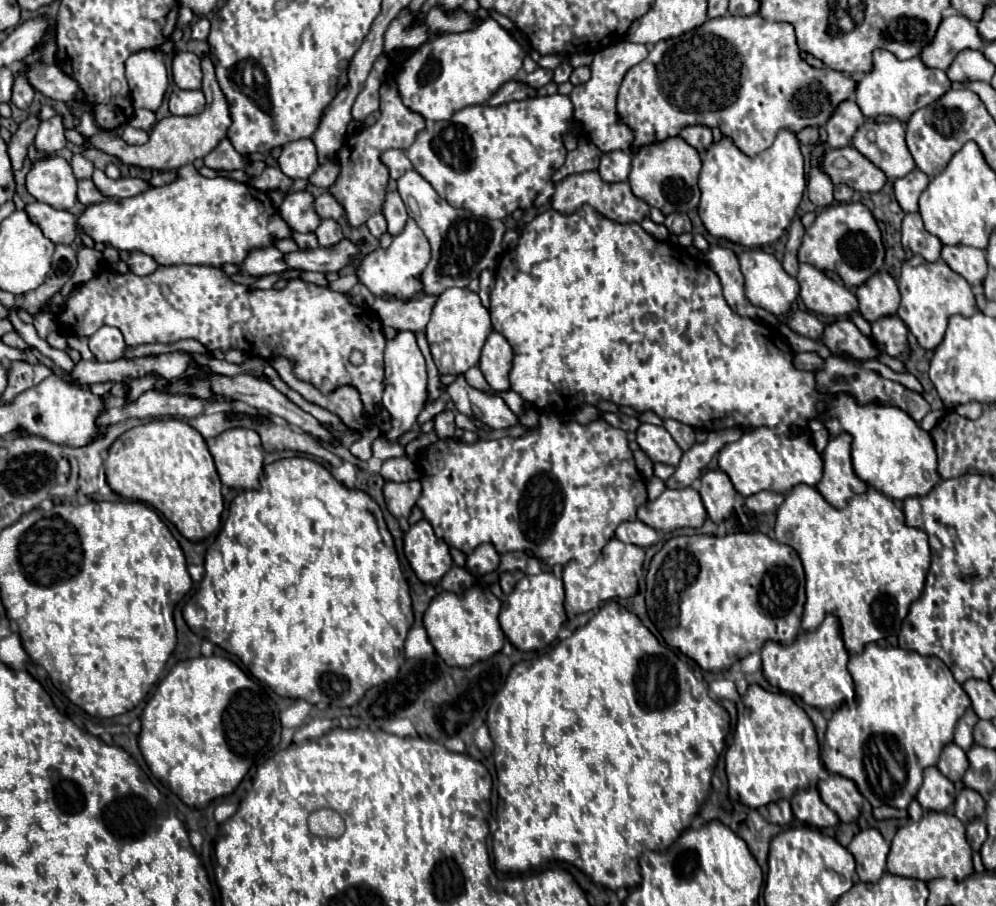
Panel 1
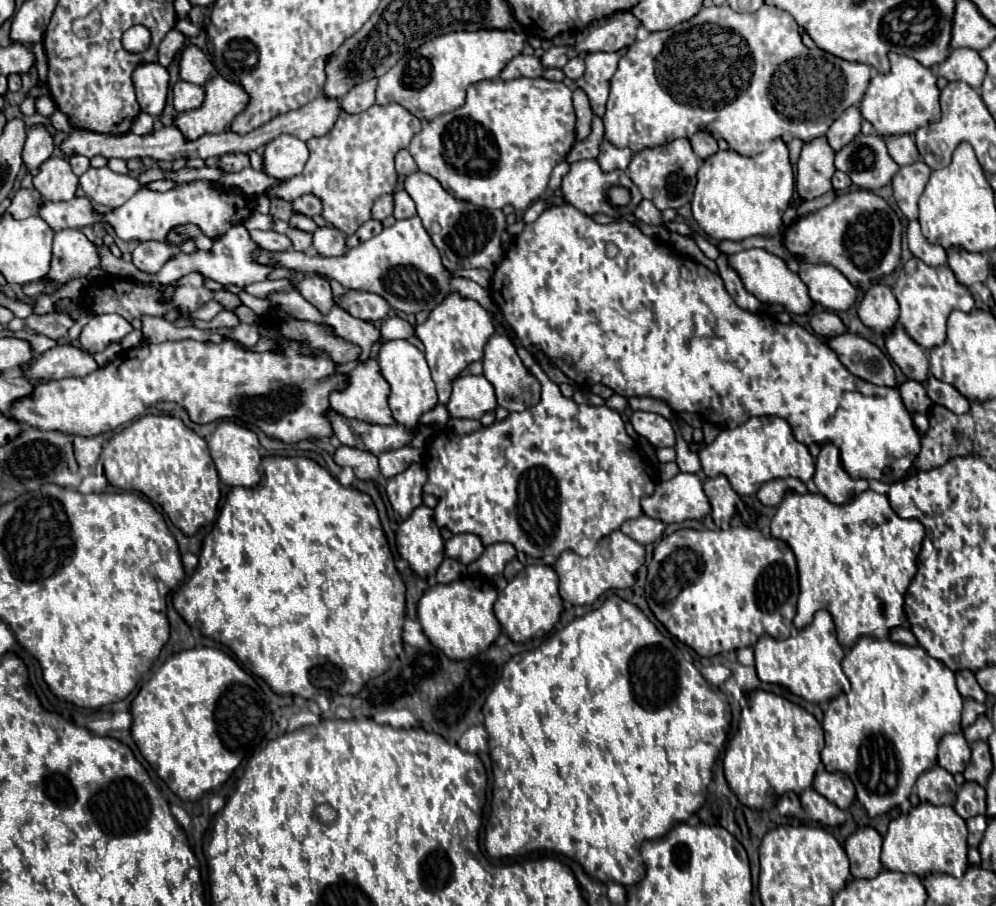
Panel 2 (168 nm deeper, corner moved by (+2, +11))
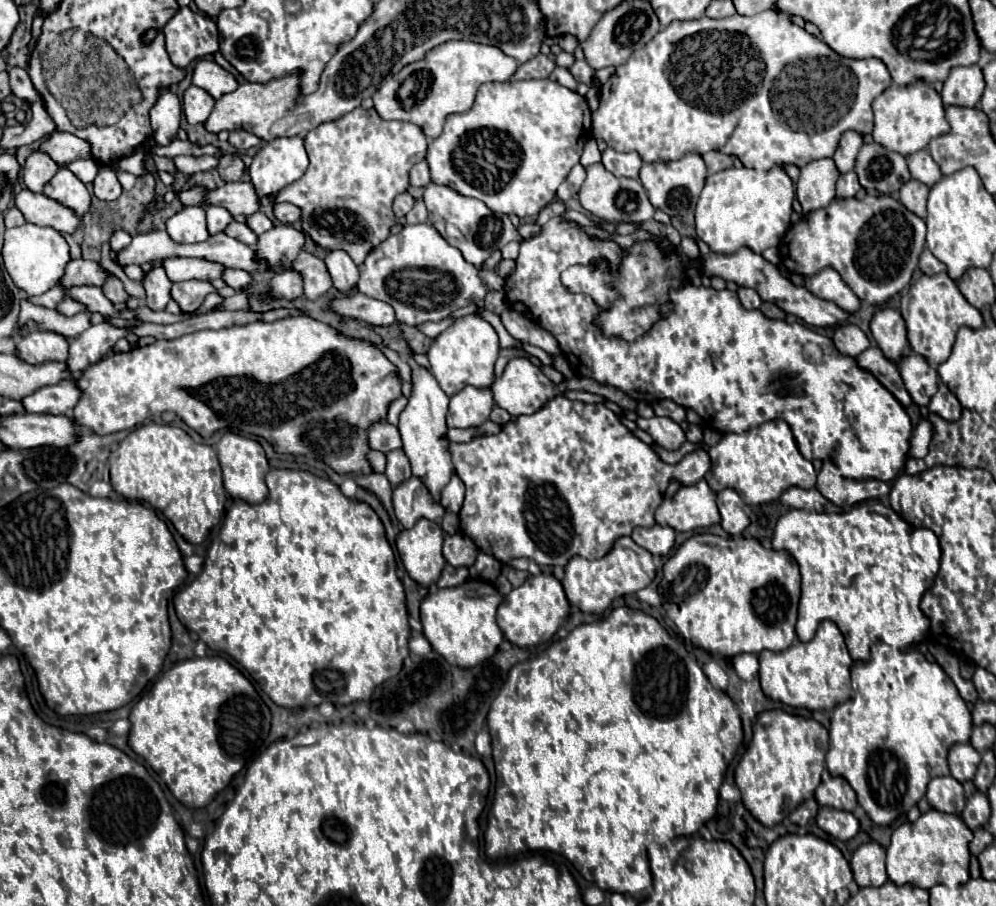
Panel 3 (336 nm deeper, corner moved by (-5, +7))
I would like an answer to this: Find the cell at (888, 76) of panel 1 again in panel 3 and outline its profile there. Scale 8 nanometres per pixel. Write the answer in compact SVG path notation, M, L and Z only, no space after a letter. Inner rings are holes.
M919 79L911 85L891 83L889 89L885 89L873 101L873 113L875 113L875 127L873 127L871 135L873 135L875 143L883 145L889 151L901 153L903 157L907 157L919 149L925 149L933 137L945 135L949 131L941 95L923 79Z

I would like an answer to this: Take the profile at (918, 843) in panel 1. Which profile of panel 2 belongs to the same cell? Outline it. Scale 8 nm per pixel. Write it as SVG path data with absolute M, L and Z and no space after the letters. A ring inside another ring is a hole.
M920 803L908 815L900 815L888 825L888 833L882 843L882 867L888 871L914 873L918 877L928 873L948 873L952 877L962 877L968 867L966 837L966 823L952 807Z

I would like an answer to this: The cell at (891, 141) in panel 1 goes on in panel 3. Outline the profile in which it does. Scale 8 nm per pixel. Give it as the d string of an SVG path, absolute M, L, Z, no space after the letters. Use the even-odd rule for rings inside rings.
M921 149L917 153L911 153L907 159L907 165L909 165L909 171L911 171L911 177L925 183L925 185L935 185L939 179L941 179L941 169L937 167L937 163L931 159L931 155Z

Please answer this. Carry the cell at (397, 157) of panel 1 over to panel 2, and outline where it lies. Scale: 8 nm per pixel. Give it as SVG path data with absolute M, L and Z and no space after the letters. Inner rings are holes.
M402 149L398 155L396 155L396 171L400 173L400 175L410 175L410 173L414 173L414 171L418 171L416 169L416 161L412 159L412 155L406 151L406 149Z

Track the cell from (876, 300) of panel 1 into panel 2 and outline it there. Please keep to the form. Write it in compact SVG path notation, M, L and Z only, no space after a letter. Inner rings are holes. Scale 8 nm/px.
M872 285L858 307L858 317L872 331L888 335L898 323L898 301L888 287Z

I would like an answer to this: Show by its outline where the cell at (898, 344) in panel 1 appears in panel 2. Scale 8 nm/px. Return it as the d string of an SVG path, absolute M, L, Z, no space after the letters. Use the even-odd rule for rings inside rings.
M896 325L892 333L886 337L886 349L890 359L902 369L906 379L922 383L928 375L928 357L924 355L922 347L912 341L912 337L902 329L902 325Z

